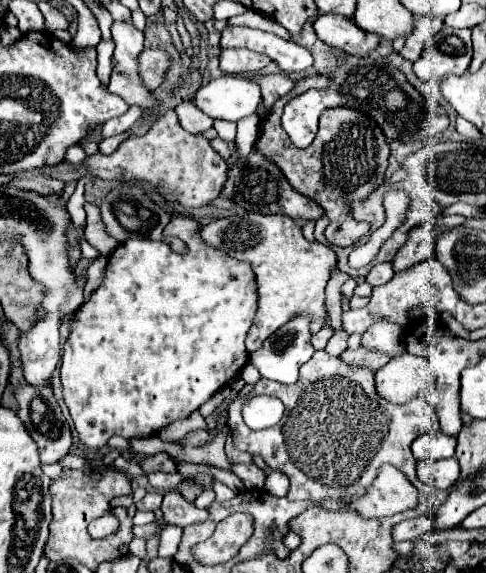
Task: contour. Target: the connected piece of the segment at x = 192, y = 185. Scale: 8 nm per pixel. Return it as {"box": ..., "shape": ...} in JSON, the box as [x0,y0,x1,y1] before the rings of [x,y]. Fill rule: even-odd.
{"box":[40,110,228,208],"shape":[[[174,110],[164,112],[158,116],[158,120],[150,126],[150,130],[140,138],[126,138],[120,148],[110,154],[92,154],[86,156],[80,164],[60,162],[56,166],[44,166],[40,168],[44,176],[62,180],[64,184],[76,182],[82,176],[96,176],[104,180],[138,180],[138,182],[150,182],[156,186],[156,190],[172,202],[178,202],[186,208],[200,208],[210,204],[222,190],[226,182],[226,170],[228,164],[220,158],[220,154],[210,146],[210,142],[200,134],[188,134],[180,122]]]}

